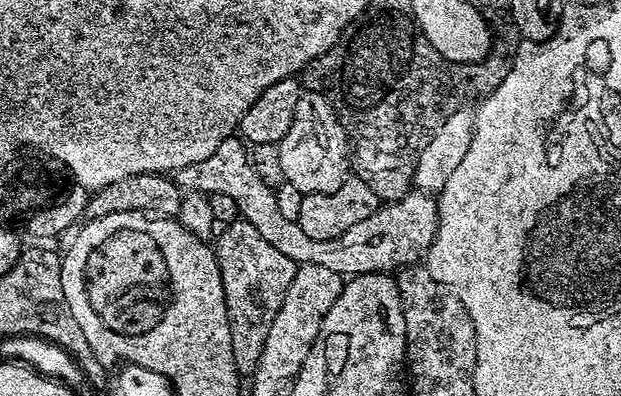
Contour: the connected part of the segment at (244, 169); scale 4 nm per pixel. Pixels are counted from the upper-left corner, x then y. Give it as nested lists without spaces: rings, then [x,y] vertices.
[[[237,137],[222,141],[219,149],[215,149],[215,153],[204,161],[176,171],[175,182],[185,193],[199,191],[208,196],[224,193],[227,197],[235,197],[238,216],[255,225],[255,230],[279,253],[291,257],[291,261],[299,265],[324,265],[342,277],[371,271],[389,273],[416,264],[424,260],[437,232],[437,199],[432,194],[413,189],[396,203],[378,206],[376,213],[367,217],[367,221],[351,225],[351,229],[339,238],[315,241],[315,237],[307,237],[307,233],[299,229],[296,219],[288,219],[279,213],[279,205],[275,205],[276,190],[268,187],[259,173],[251,169],[248,146]]]

